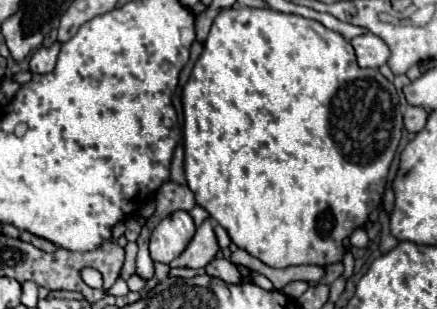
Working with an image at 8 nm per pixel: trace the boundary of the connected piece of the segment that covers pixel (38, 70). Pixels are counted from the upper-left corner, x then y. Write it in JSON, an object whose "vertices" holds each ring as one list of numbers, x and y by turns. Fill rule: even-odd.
{"vertices":[[56,42,50,48,38,48,34,56,30,58,30,72,32,74,48,74,56,66,56,56,58,56,60,44]]}

